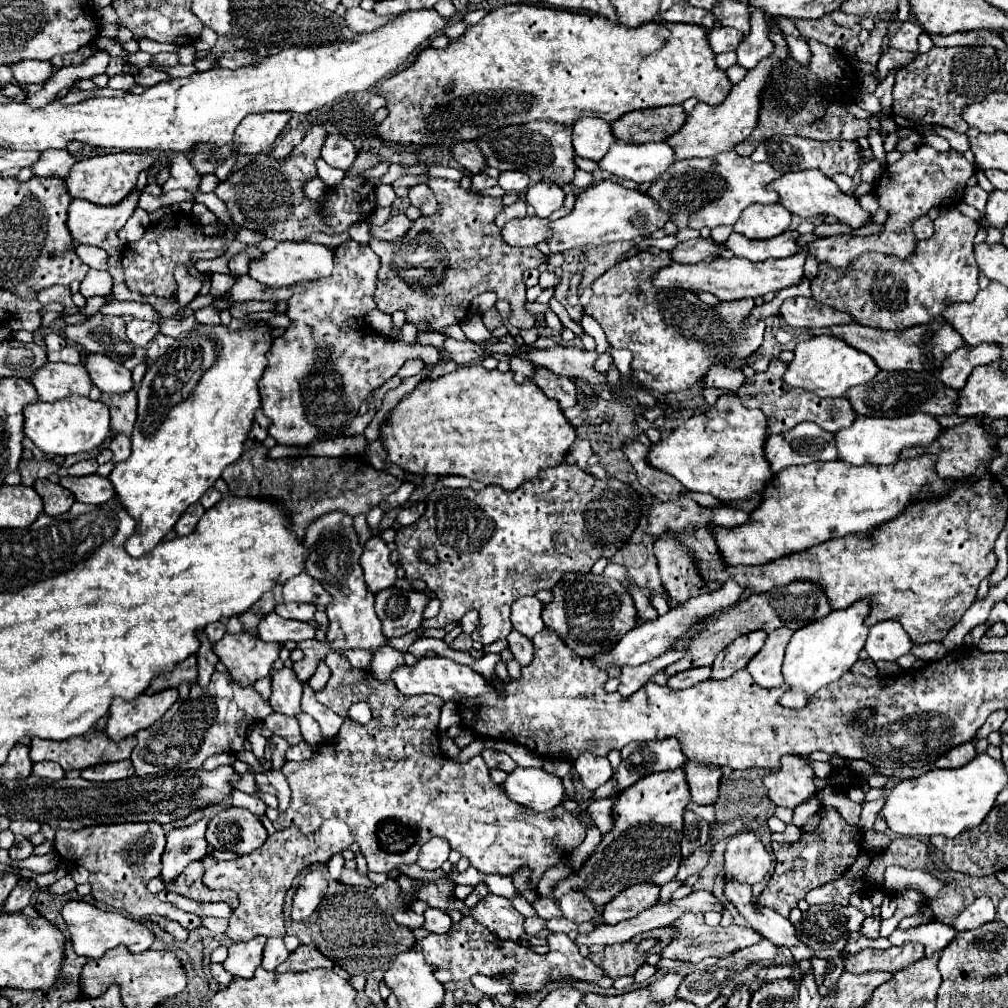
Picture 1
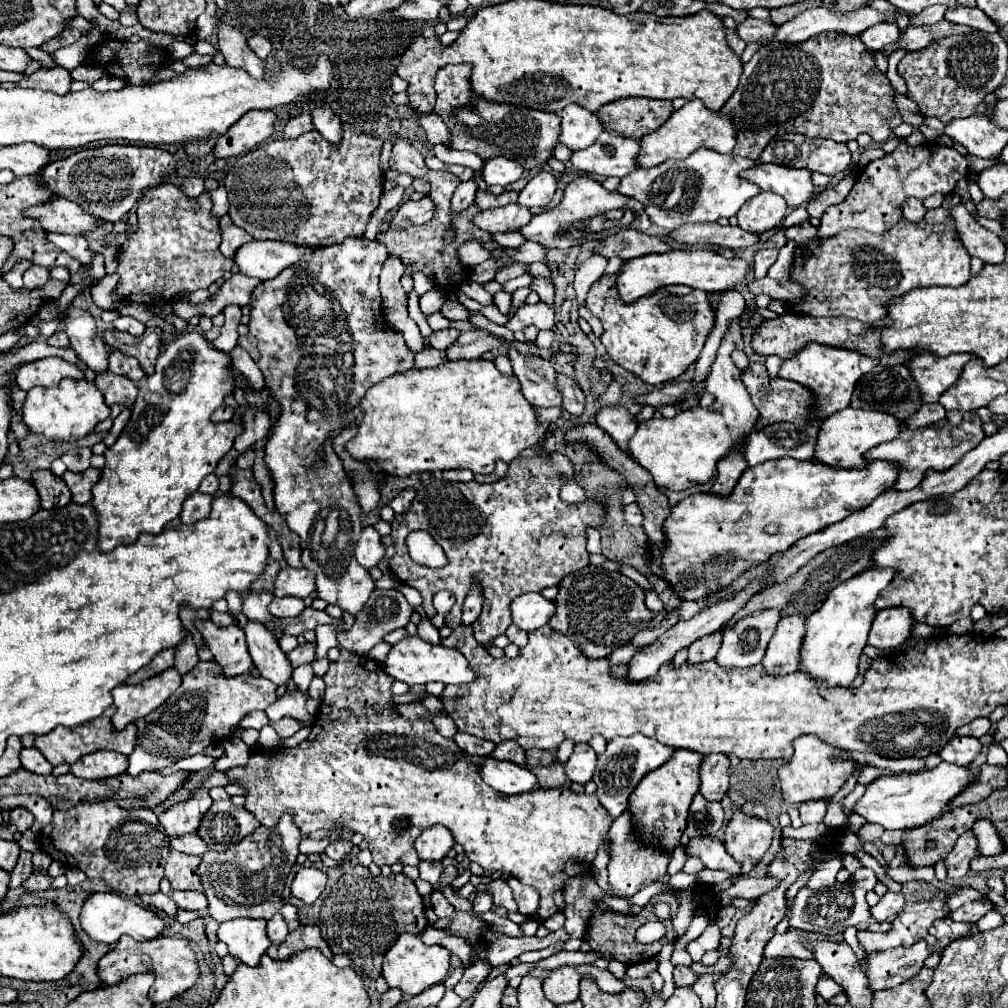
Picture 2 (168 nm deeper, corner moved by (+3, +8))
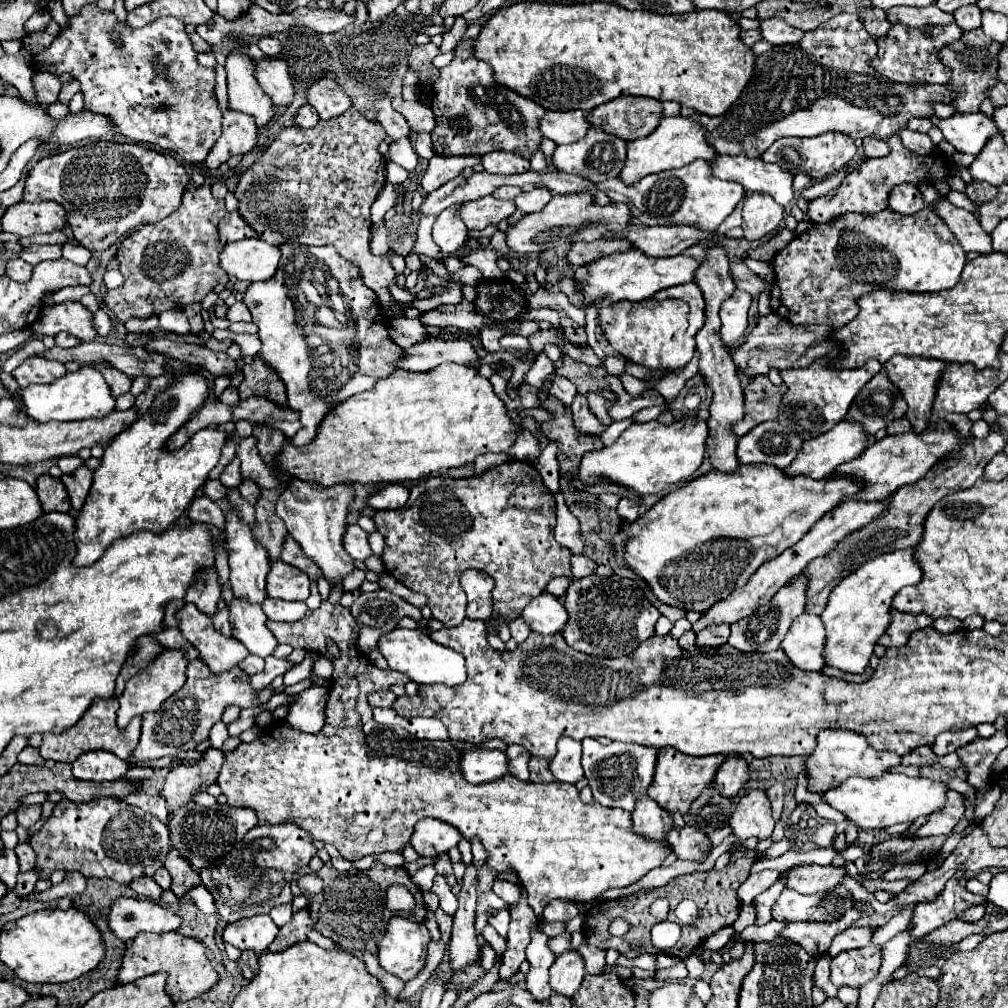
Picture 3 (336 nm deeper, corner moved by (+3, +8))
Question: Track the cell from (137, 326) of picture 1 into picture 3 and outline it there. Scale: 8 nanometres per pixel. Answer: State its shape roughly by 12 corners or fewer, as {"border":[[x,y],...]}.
{"border":[[106,311],[94,313],[98,335],[106,337],[112,329],[112,319]]}

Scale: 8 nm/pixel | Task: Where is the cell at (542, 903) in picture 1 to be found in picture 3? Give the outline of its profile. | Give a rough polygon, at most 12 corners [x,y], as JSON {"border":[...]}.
{"border":[[496,879],[492,891],[508,905],[518,903],[520,887]]}

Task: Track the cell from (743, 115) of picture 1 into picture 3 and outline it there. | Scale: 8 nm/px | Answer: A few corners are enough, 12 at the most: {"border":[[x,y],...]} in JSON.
{"border":[[664,117],[654,133],[628,143],[620,177],[714,159],[706,129],[690,117]]}

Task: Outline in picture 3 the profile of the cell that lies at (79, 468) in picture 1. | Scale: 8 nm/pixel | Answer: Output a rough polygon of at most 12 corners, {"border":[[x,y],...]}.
{"border":[[78,455],[60,457],[62,473],[74,473],[84,461]]}

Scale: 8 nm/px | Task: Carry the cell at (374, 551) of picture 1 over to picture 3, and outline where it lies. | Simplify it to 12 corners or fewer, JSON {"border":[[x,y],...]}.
{"border":[[348,525],[344,545],[348,555],[366,561],[372,555],[368,533]]}

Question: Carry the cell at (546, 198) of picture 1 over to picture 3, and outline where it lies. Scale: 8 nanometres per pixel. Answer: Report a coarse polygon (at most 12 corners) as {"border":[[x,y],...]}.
{"border":[[546,187],[520,193],[514,203],[524,213],[542,211],[552,193]]}

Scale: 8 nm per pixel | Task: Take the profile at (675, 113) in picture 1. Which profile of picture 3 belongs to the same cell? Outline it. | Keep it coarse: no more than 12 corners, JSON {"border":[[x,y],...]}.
{"border":[[622,97],[586,117],[624,141],[650,135],[662,119],[662,103]]}

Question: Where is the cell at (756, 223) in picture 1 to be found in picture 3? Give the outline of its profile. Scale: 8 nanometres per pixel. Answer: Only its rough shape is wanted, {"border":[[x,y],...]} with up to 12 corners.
{"border":[[750,193],[742,207],[744,239],[774,233],[784,219],[770,195]]}

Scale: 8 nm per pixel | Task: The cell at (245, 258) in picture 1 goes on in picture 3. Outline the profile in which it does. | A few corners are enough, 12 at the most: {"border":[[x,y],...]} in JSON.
{"border":[[236,211],[218,225],[222,245],[254,237]]}

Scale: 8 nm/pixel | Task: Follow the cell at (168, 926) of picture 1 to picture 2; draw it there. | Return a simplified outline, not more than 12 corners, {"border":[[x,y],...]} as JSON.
{"border":[[164,893],[142,895],[144,905],[176,915],[176,903]]}

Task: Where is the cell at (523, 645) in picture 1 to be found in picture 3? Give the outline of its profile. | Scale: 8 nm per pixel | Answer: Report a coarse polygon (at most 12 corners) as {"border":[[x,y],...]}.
{"border":[[522,619],[510,625],[510,633],[518,643],[530,633]]}

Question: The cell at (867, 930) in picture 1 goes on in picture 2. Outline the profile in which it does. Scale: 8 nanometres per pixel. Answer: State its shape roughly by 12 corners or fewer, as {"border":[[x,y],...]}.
{"border":[[886,893],[874,905],[876,921],[890,921],[904,907],[902,893]]}

